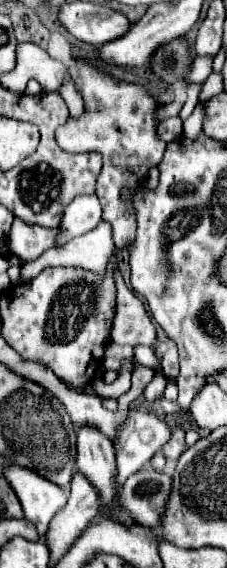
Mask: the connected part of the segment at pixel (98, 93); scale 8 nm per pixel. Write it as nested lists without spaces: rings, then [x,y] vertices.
[[[74,57],[76,61],[76,67],[78,67],[78,77],[80,81],[76,81],[76,89],[80,91],[82,99],[84,99],[84,113],[78,115],[78,117],[72,117],[66,121],[66,125],[58,127],[56,129],[56,143],[70,153],[85,153],[90,151],[98,151],[102,153],[104,157],[104,167],[98,175],[98,183],[96,183],[96,195],[102,203],[102,219],[108,221],[112,225],[112,239],[114,239],[114,245],[116,249],[126,249],[130,247],[130,243],[134,241],[134,229],[136,229],[136,223],[134,223],[134,207],[132,203],[124,201],[122,199],[122,189],[140,189],[142,187],[142,181],[148,173],[150,167],[158,165],[164,157],[164,151],[166,151],[166,141],[158,139],[158,109],[164,105],[158,97],[154,97],[152,93],[148,93],[144,87],[136,85],[136,83],[126,83],[126,81],[118,81],[114,79],[112,75],[100,71],[98,67],[94,67],[88,59],[82,59],[82,57]]]

